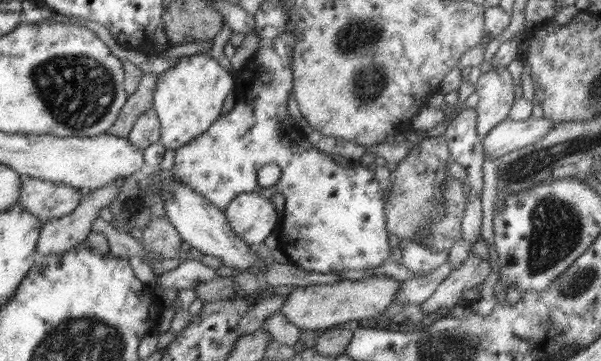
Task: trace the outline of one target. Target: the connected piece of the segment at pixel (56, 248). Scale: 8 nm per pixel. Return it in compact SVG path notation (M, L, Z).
M118 178L112 183L98 189L82 189L83 194L81 195L79 204L73 209L72 213L51 219L48 223L43 224L38 242L36 243L35 251L38 256L64 254L66 251L84 244L92 232L92 223L99 217L100 211L105 207L109 207L114 201L119 192L119 185L122 182L123 179Z

